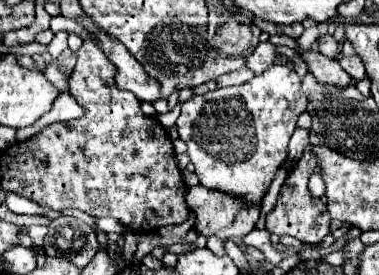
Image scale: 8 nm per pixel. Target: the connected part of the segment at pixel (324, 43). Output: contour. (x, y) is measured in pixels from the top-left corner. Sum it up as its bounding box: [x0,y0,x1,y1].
[318,35,340,59]

